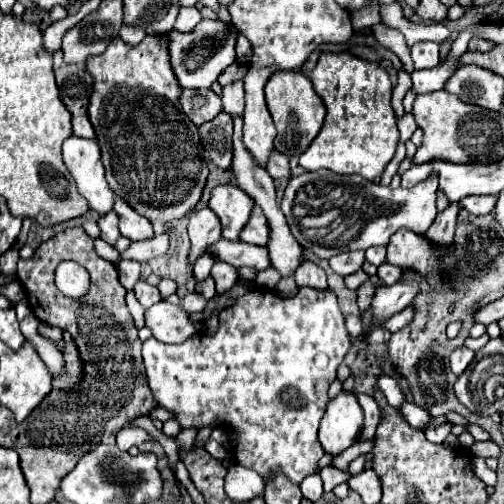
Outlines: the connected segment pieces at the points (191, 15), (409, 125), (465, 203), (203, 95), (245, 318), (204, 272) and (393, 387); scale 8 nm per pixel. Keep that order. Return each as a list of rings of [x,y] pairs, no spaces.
[[[182,7],[178,13],[178,19],[174,23],[174,29],[180,33],[190,33],[194,31],[194,27],[202,21],[200,11],[196,7]]]
[[[412,113],[404,115],[404,117],[398,121],[398,131],[400,131],[400,141],[402,141],[402,143],[406,143],[406,141],[412,137],[412,133],[416,131],[416,123],[414,123],[414,119],[412,119]]]
[[[472,195],[472,197],[464,197],[460,199],[460,207],[472,211],[474,215],[488,215],[494,211],[496,205],[496,197],[492,195]]]
[[[184,89],[180,101],[182,111],[192,119],[196,127],[200,127],[206,121],[212,121],[218,113],[222,113],[222,99],[214,91]]]
[[[302,287],[298,291],[298,295],[290,297],[290,299],[280,299],[270,291],[250,291],[248,295],[240,297],[234,307],[220,311],[220,327],[218,327],[216,335],[210,337],[206,333],[196,333],[196,335],[192,335],[192,339],[186,339],[184,343],[178,343],[178,345],[166,345],[166,343],[160,343],[152,337],[152,339],[144,341],[142,355],[144,355],[148,385],[154,393],[154,397],[156,397],[158,405],[174,411],[184,429],[186,427],[198,427],[200,429],[204,425],[218,421],[226,429],[232,429],[232,431],[238,433],[238,445],[234,449],[234,457],[236,457],[238,465],[254,469],[260,477],[266,477],[266,475],[270,475],[270,471],[282,467],[282,471],[288,479],[292,479],[294,483],[300,483],[306,475],[318,473],[316,463],[324,455],[324,449],[320,447],[320,441],[318,441],[318,425],[320,425],[320,419],[322,419],[326,405],[328,405],[328,387],[336,379],[336,369],[342,363],[344,355],[348,353],[350,345],[352,345],[352,341],[350,341],[350,335],[344,327],[344,315],[338,307],[336,295],[330,289],[328,291],[316,291],[316,289],[310,289],[310,287]]]
[[[205,252],[203,256],[197,259],[193,268],[193,273],[197,282],[204,280],[210,275],[210,270],[214,263],[214,257],[208,252]]]
[[[380,375],[378,377],[378,387],[386,395],[386,399],[388,399],[388,403],[392,407],[400,407],[404,403],[404,395],[402,395],[402,391],[400,391],[400,387],[398,387],[398,383],[396,383],[394,377]]]

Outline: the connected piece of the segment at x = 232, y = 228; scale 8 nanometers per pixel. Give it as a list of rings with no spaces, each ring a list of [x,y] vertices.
[[[232,183],[218,185],[210,193],[210,209],[216,211],[222,221],[224,239],[238,239],[240,227],[248,221],[252,207],[252,197],[244,195],[244,191]]]

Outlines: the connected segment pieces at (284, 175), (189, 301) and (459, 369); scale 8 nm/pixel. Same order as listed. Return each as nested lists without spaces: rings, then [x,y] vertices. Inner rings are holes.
[[[272,151],[270,157],[268,157],[268,163],[266,163],[266,171],[270,173],[272,179],[276,181],[282,181],[286,183],[290,179],[290,167],[288,167],[288,157],[278,153],[278,151]]]
[[[190,293],[190,295],[186,295],[186,297],[182,299],[182,307],[184,307],[186,311],[190,311],[190,313],[204,311],[206,305],[208,305],[208,301],[206,301],[202,295],[198,295],[198,293]]]
[[[466,347],[454,349],[454,351],[450,353],[450,369],[452,369],[452,373],[454,373],[456,377],[462,375],[464,369],[472,363],[472,359],[474,359],[474,351],[470,351],[470,349],[466,349]]]

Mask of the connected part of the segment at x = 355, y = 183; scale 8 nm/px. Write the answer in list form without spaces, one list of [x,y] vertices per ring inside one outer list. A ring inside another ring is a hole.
[[[320,169],[316,173],[302,173],[292,177],[286,185],[280,207],[296,241],[318,259],[330,259],[342,251],[386,245],[400,227],[412,227],[416,233],[426,233],[438,213],[436,189],[436,173],[410,189],[390,189],[376,185],[360,175],[338,175],[328,169]],[[322,207],[334,209],[322,211]],[[298,211],[302,211],[302,215],[298,215]]]

